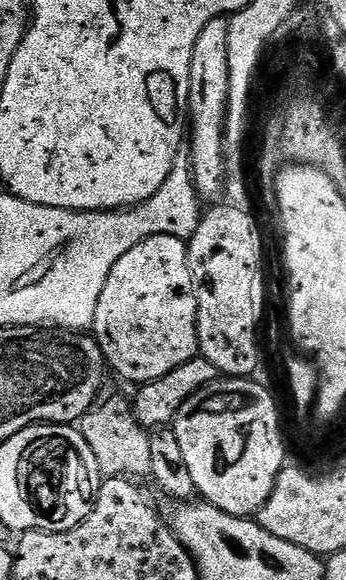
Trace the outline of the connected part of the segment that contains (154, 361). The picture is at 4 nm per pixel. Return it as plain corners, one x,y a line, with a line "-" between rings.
153,236
128,250
108,274
100,302
96,302
92,335
98,341
109,367
114,368
134,386
172,374
176,366
184,366
198,350
198,299
194,293
194,275
190,273
187,241
175,236

